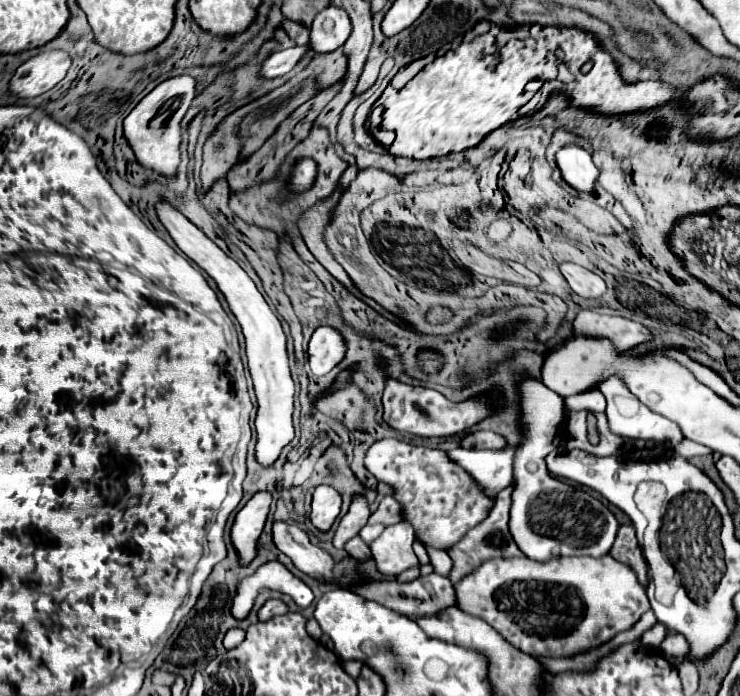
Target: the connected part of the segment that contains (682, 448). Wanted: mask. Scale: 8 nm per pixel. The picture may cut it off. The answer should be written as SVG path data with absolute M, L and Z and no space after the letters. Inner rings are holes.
M684 438L676 448L674 448L680 456L684 456L684 458L692 458L692 456L704 456L704 454L708 454L708 452L712 452L712 450L708 450L706 446L698 446L696 442L692 442L692 440L688 440L688 438Z

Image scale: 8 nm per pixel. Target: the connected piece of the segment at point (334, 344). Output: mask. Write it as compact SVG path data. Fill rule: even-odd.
M326 326L316 330L308 346L308 366L312 374L322 376L330 372L344 358L344 350L346 346L340 332Z

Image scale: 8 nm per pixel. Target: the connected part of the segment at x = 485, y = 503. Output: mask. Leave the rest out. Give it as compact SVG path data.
M384 438L370 446L364 462L378 480L392 486L392 496L404 510L404 522L410 522L416 530L416 538L430 548L448 550L462 540L470 528L480 524L496 504L496 498L488 496L482 486L440 448L412 446L396 438Z

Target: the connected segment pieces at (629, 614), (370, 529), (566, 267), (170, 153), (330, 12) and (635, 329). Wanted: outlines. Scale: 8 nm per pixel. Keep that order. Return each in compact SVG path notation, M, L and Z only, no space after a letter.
M612 556L554 558L548 562L536 562L530 558L488 560L476 570L476 574L468 574L468 578L462 578L456 584L456 596L460 610L488 622L512 646L530 656L546 658L568 658L606 644L618 632L632 628L640 616L650 610L646 590L640 586L634 570L616 562Z
M364 526L364 528L360 530L360 538L362 538L366 544L372 544L372 542L382 534L382 530L384 530L384 526Z
M562 262L560 270L564 270L564 278L570 288L582 298L596 298L602 296L607 290L604 280L598 274L586 270L578 264Z
M180 74L158 84L124 120L124 136L136 154L136 160L160 176L174 178L180 164L182 128L180 122L196 96L196 82L188 74Z
M328 6L312 22L310 42L316 54L326 54L340 48L352 32L350 16L344 8Z
M584 310L574 320L574 336L606 338L612 342L614 348L626 350L648 340L650 332L642 324L636 324L632 320Z

